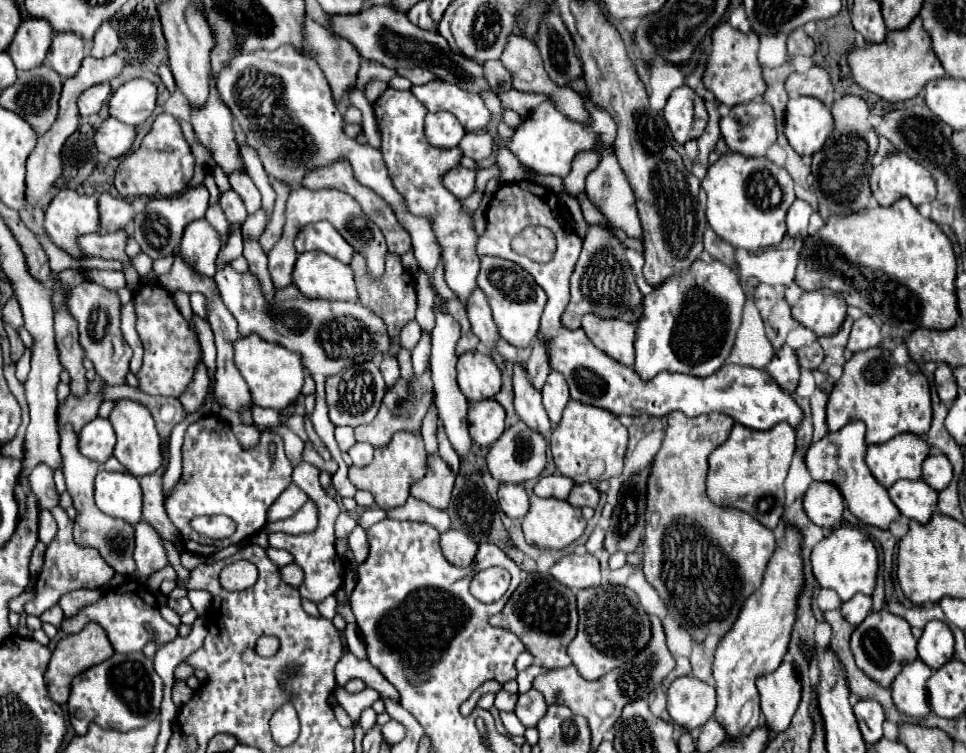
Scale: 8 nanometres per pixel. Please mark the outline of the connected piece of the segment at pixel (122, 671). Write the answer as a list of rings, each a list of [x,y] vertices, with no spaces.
[[[132,652],[130,662],[130,654],[114,654],[106,662],[96,664],[74,678],[68,700],[70,724],[74,726],[76,734],[86,734],[90,722],[122,732],[142,728],[148,722],[158,720],[162,696],[164,682],[156,674],[150,658],[146,658],[142,652]]]

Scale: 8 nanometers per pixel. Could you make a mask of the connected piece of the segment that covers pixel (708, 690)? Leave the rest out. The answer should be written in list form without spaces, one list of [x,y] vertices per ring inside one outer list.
[[[694,676],[674,680],[672,686],[666,690],[666,696],[668,696],[666,710],[672,722],[686,730],[702,728],[712,718],[716,708],[714,686]]]

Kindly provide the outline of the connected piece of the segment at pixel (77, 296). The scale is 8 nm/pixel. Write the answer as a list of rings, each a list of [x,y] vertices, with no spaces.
[[[84,280],[80,286],[76,286],[72,290],[68,306],[70,306],[72,316],[76,316],[76,320],[78,320],[80,344],[84,346],[86,356],[94,362],[98,376],[110,386],[124,384],[126,382],[124,378],[130,370],[128,364],[132,358],[132,350],[124,342],[122,332],[120,332],[120,308],[122,308],[122,304],[120,304],[116,290],[108,290],[92,280]]]

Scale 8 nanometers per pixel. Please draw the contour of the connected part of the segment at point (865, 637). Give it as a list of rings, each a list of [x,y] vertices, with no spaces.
[[[886,608],[882,610],[882,614],[880,612],[868,614],[866,620],[860,626],[856,626],[850,648],[854,652],[858,668],[866,676],[870,676],[872,680],[884,686],[890,686],[896,674],[902,670],[902,666],[916,658],[916,638],[910,632],[910,624],[900,616],[894,616]]]

